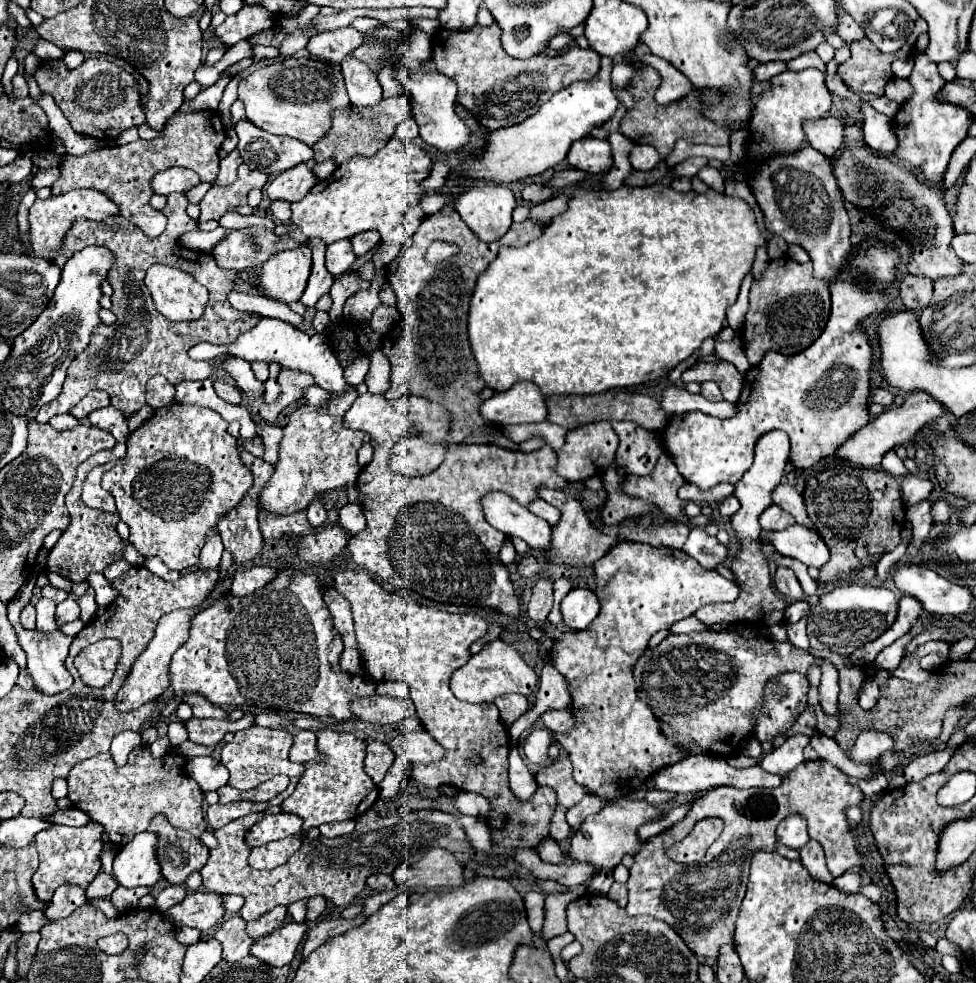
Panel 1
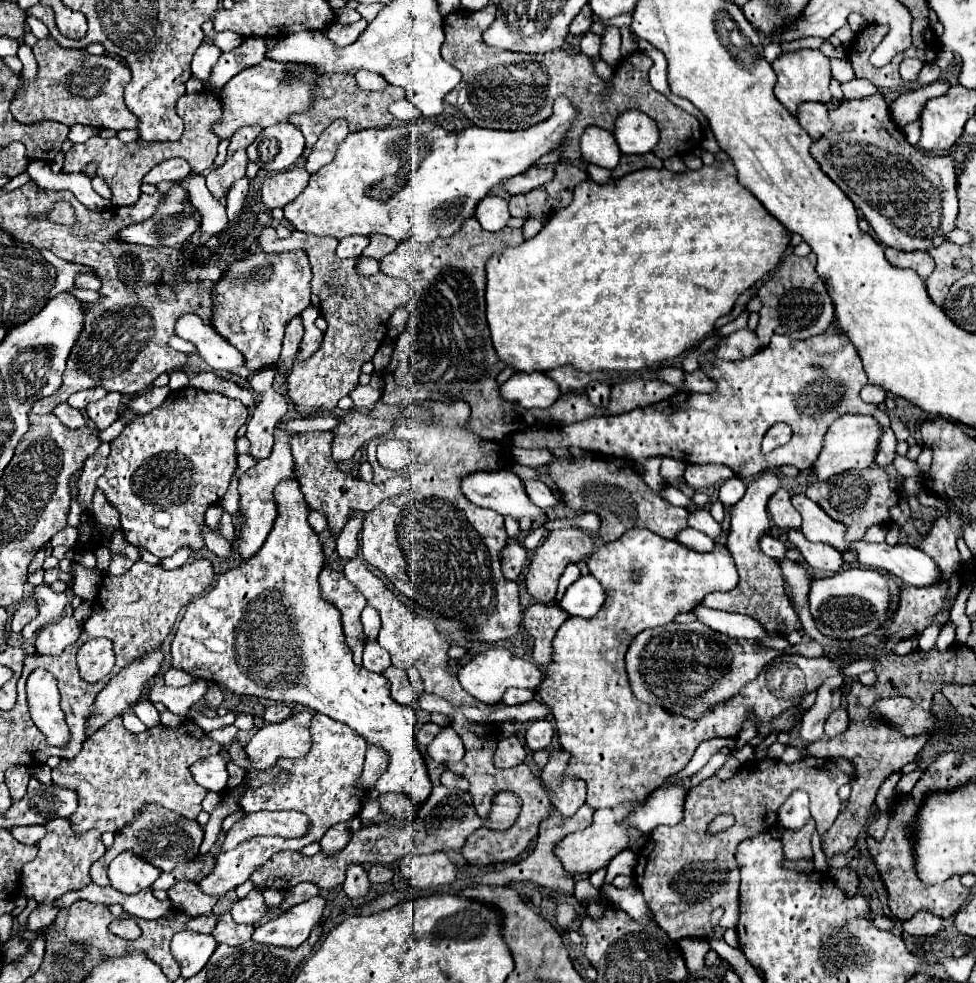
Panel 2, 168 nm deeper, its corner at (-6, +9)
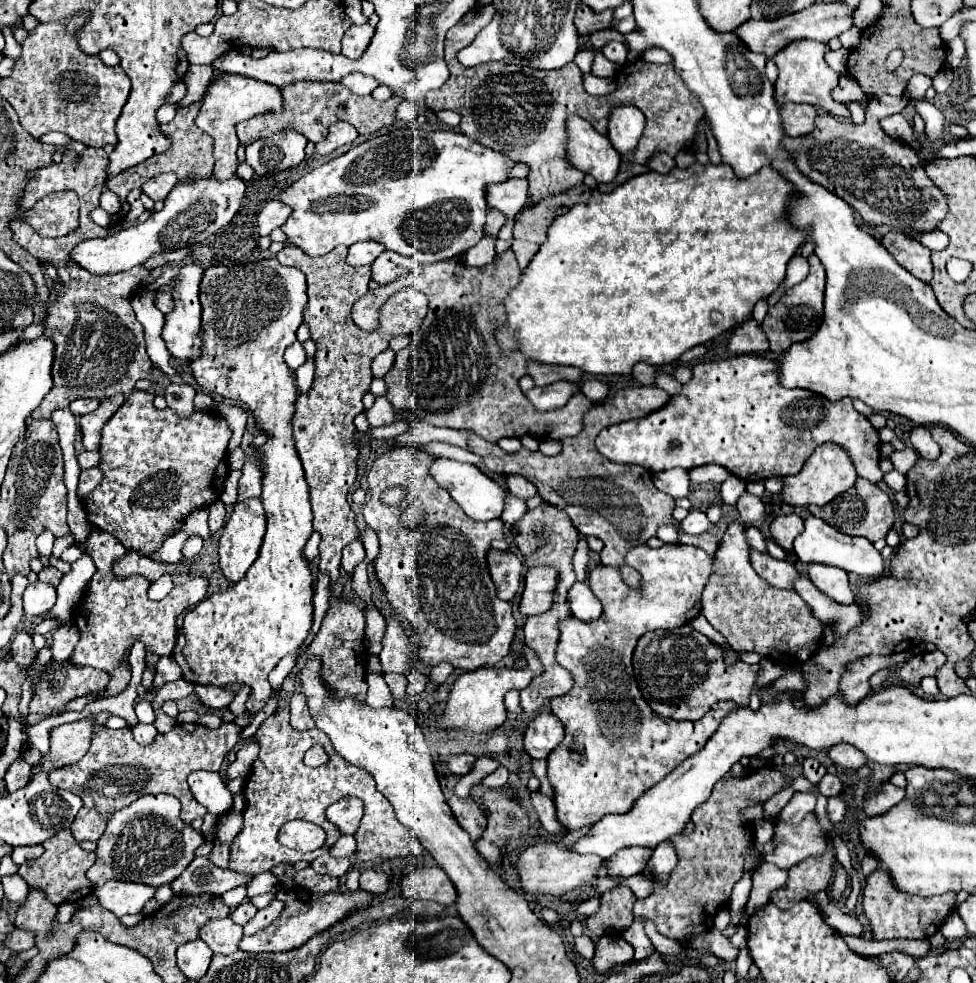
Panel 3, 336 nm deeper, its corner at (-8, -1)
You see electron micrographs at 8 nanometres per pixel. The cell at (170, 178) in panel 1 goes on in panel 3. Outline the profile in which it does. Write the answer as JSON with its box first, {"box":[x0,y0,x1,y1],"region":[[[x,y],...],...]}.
{"box":[142,173,178,201],"region":[[[164,173],[164,175],[152,177],[146,185],[142,185],[142,191],[144,191],[150,199],[158,201],[158,199],[166,199],[166,195],[174,189],[176,183],[178,183],[178,177],[176,177],[176,175]]]}

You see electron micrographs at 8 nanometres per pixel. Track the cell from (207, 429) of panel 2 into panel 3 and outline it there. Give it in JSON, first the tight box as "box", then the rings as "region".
{"box":[82,391,232,557],"region":[[[134,391],[104,427],[100,443],[100,469],[104,471],[104,479],[86,499],[82,499],[88,521],[94,527],[114,535],[126,551],[136,551],[150,557],[172,535],[174,527],[192,511],[218,501],[224,479],[228,477],[230,437],[232,429],[228,427],[226,417],[214,411],[194,411],[192,417],[180,417],[178,413],[172,413],[172,409],[156,409],[152,403],[152,393]]]}

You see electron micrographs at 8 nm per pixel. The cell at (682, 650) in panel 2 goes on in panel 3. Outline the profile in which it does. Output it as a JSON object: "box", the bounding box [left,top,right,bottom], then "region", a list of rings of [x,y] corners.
{"box":[634,625,760,721],"region":[[[690,625],[672,631],[648,631],[634,649],[634,675],[642,697],[660,717],[676,721],[698,721],[714,703],[728,699],[748,707],[758,673],[760,665],[748,665],[744,661],[728,665],[722,647],[694,631]]]}

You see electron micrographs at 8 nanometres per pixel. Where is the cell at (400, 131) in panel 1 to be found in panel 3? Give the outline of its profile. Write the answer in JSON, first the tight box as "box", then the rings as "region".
{"box":[396,101,420,123],"region":[[[402,101],[396,109],[396,119],[402,123],[412,123],[412,121],[416,121],[418,111],[420,109],[416,109],[416,105],[412,101]]]}

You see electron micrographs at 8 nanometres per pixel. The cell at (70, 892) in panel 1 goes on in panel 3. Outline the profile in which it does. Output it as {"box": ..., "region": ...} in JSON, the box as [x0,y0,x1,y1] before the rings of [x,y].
{"box":[6,929,36,953],"region":[[[14,929],[10,935],[10,941],[6,939],[6,947],[10,947],[14,953],[20,953],[20,951],[28,951],[36,945],[36,935],[34,931],[24,931],[24,929]]]}

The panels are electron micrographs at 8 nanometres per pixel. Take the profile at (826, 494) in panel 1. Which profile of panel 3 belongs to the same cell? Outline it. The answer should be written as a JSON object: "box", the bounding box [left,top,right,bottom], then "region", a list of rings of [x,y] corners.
{"box":[808,479,894,543],"region":[[[858,479],[852,489],[848,489],[846,493],[842,493],[838,497],[834,497],[828,505],[808,507],[808,511],[814,517],[824,519],[828,525],[844,527],[844,531],[848,535],[860,535],[860,537],[866,537],[872,543],[886,537],[888,529],[894,523],[894,505],[892,505],[890,495],[884,489],[880,489],[876,483],[866,481],[866,479]]]}

